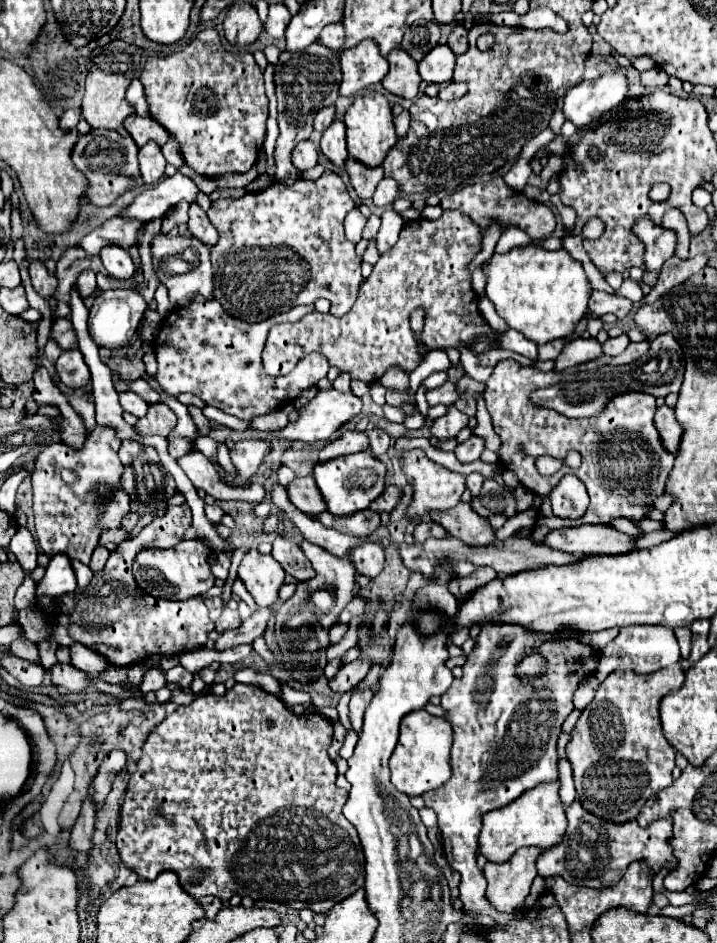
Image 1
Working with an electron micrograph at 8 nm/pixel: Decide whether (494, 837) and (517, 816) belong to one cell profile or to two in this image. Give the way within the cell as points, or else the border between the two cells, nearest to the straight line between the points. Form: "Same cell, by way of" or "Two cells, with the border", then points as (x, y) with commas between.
Same cell, by way of (502, 822)

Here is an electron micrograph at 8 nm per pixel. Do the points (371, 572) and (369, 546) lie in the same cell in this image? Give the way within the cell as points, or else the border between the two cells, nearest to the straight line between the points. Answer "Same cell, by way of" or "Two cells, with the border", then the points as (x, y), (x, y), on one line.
Same cell, by way of (368, 559)

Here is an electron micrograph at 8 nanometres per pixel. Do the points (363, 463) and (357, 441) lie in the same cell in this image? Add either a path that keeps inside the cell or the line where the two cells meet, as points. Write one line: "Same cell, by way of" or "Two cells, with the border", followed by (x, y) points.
Two cells, with the border (319, 461), (332, 460), (332, 458), (338, 456), (345, 456), (346, 454), (355, 454), (356, 452), (363, 452), (364, 450), (369, 449)

